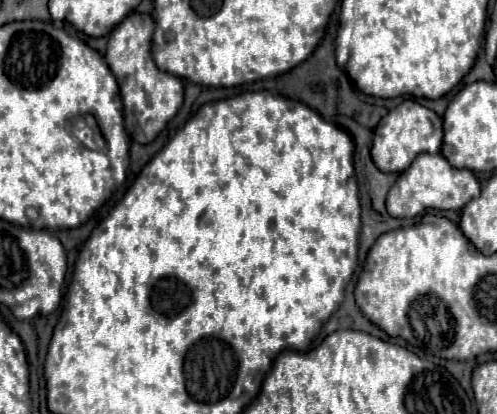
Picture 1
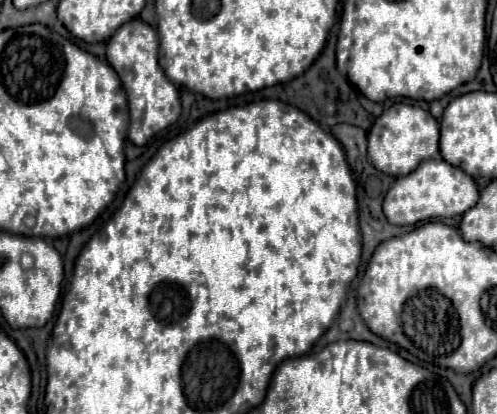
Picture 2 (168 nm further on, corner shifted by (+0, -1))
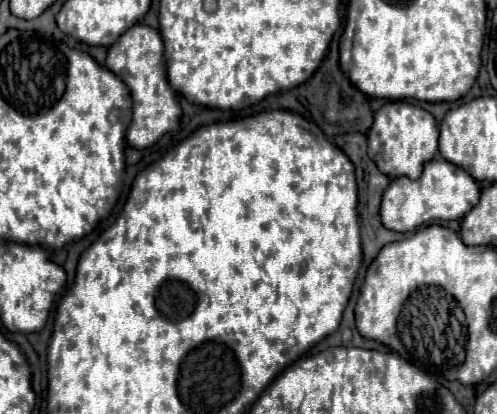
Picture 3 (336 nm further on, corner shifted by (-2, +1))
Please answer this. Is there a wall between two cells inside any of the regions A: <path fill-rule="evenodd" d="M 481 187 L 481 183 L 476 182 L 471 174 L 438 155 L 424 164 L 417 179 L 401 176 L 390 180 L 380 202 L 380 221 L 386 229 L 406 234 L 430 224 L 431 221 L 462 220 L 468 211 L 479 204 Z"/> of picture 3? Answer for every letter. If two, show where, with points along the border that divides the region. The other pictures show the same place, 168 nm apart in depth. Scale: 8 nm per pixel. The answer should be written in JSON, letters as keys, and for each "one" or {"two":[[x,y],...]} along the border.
{"A":"one"}

